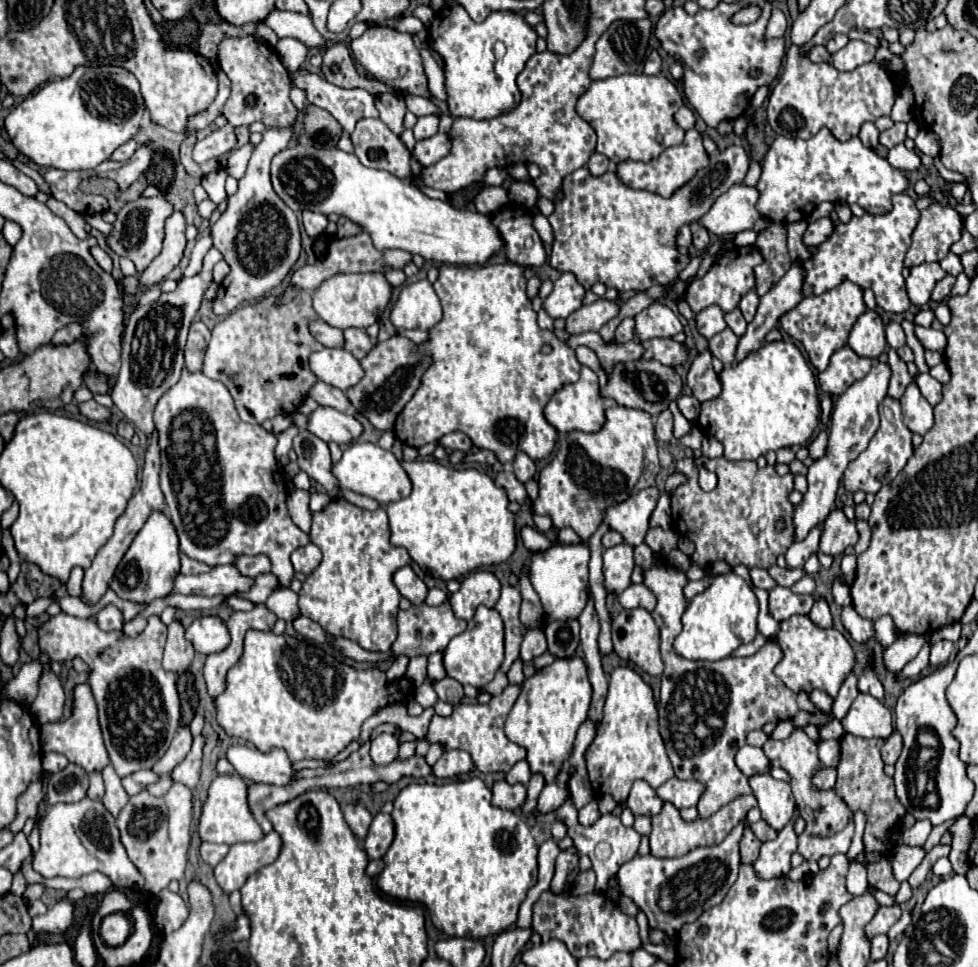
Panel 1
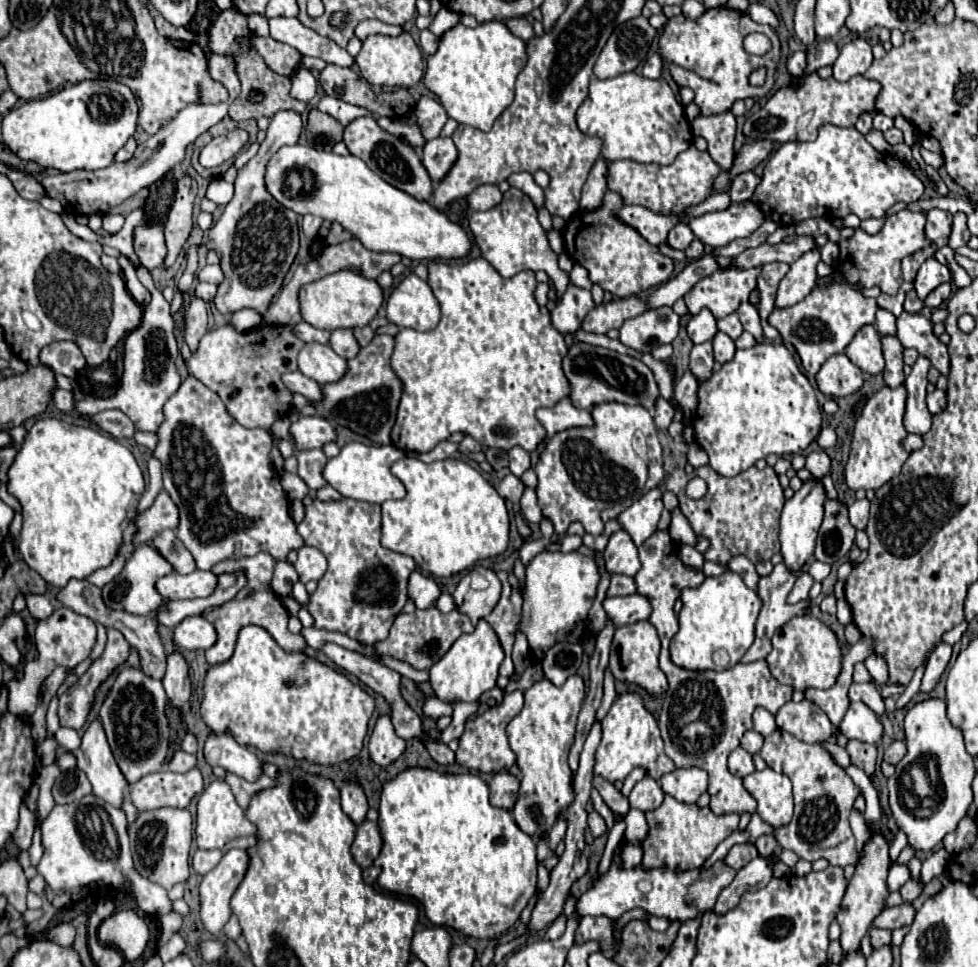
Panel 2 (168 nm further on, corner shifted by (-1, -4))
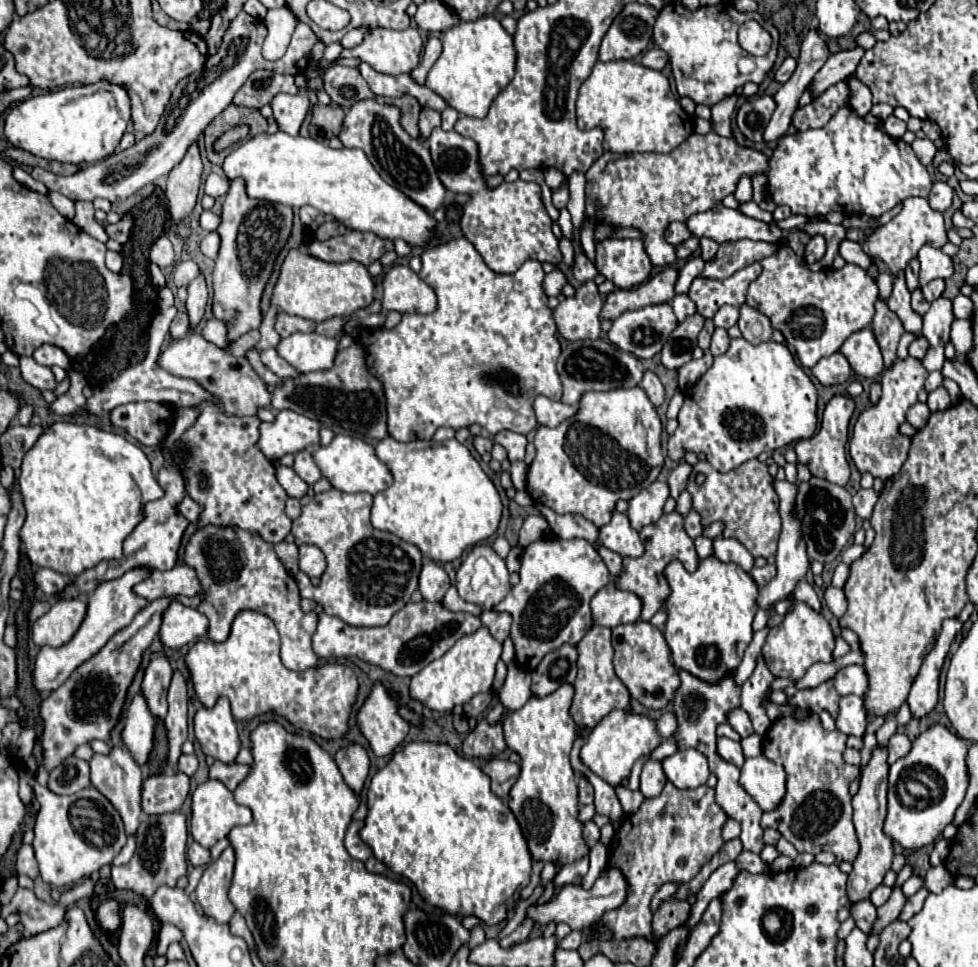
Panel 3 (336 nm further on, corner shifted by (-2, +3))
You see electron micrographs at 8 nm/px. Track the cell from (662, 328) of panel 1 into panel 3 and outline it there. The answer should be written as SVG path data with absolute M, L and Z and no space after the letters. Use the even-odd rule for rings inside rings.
M670 303L648 305L644 309L626 311L620 317L616 317L612 329L608 331L608 341L626 353L632 353L638 359L650 359L662 349L668 335L676 329L676 325L678 325L678 321L676 321L676 315L672 313Z

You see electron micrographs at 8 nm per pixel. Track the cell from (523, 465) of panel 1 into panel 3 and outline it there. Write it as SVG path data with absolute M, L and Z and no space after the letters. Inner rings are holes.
M498 431L494 435L494 443L502 445L508 453L508 459L514 461L514 459L524 459L524 451L526 451L526 437L520 435L520 433L514 433L514 431Z

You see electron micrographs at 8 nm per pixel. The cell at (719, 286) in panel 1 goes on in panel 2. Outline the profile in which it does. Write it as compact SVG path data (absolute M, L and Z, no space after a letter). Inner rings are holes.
M761 268L717 270L711 276L699 280L695 288L683 296L685 304L691 314L697 314L703 308L709 308L717 320L725 318L733 314L743 300L749 298L749 294L757 286L759 274L761 274Z

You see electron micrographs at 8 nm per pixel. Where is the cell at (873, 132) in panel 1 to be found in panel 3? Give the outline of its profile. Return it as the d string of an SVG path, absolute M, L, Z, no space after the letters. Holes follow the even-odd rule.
M850 75L846 79L846 83L848 83L848 89L850 89L850 101L848 101L848 105L860 117L864 117L870 111L870 107L872 107L872 93L870 93L870 89L862 81L858 81L854 75Z

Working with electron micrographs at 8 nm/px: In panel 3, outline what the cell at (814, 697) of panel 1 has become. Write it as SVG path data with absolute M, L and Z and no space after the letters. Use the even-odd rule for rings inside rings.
M826 681L816 689L796 691L788 697L788 705L798 711L806 711L808 717L798 719L796 715L780 717L768 729L768 741L776 741L778 753L786 771L786 795L774 811L762 815L762 827L772 827L782 833L800 853L830 851L838 861L854 861L858 855L858 839L852 823L852 797L848 783L858 779L860 769L846 765L842 753L846 749L848 735L838 731L826 731L820 725L818 713L827 710L835 719L840 695L834 689L834 681Z

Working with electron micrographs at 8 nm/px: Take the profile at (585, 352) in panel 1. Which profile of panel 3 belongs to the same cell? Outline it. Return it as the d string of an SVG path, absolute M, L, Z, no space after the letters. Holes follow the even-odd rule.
M438 127L428 137L428 145L442 185L452 193L466 193L472 199L472 203L464 205L460 227L464 237L476 247L494 273L514 273L526 259L536 259L540 263L548 261L554 265L562 263L558 239L552 233L552 219L542 203L538 183L506 183L506 193L502 193L502 187L488 187L478 161L478 145L456 131Z

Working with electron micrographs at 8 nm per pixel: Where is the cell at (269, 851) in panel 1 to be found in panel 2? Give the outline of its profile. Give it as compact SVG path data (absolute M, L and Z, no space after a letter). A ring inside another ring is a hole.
M231 848L221 862L203 876L201 892L201 920L211 934L219 934L231 916L229 900L237 884L245 878L249 868L249 852Z

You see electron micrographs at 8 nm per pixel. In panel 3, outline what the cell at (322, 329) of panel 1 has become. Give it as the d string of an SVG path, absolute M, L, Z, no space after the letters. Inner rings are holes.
M282 311L276 315L276 323L274 323L274 329L280 333L280 337L288 337L290 333L296 333L296 331L310 333L310 331L314 331L314 327L316 327L314 321L294 317L294 315L288 315L288 313L282 313Z

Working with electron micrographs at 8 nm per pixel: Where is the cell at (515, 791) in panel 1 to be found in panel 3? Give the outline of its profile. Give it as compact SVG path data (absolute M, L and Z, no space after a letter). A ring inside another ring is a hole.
M494 757L484 765L482 771L492 779L492 791L500 799L506 799L510 789L512 789L512 785L516 783L516 779L520 775L520 765L508 761L508 759Z

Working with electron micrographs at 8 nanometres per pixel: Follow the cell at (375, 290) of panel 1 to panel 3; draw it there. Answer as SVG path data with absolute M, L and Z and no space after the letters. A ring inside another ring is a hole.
M290 249L282 261L270 303L288 315L320 323L330 317L348 317L354 311L368 307L374 299L372 295L374 281L368 269L364 265L358 265L358 261L326 263L308 253L302 253L300 249Z

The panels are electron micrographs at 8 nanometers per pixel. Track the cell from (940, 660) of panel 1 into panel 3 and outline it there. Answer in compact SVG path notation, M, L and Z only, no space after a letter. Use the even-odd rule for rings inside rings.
M946 619L942 623L940 637L934 645L934 649L928 653L926 661L922 663L922 669L912 685L912 691L908 695L908 705L914 719L926 717L938 703L938 683L940 683L940 671L944 665L944 659L948 655L950 643L954 641L956 633L962 629L962 623L958 619Z

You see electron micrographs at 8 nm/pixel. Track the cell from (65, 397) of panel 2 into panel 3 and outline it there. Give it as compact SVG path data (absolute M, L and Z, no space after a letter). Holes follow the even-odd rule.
M20 357L20 371L22 371L22 379L36 389L52 391L56 387L50 367L38 365L32 357Z

